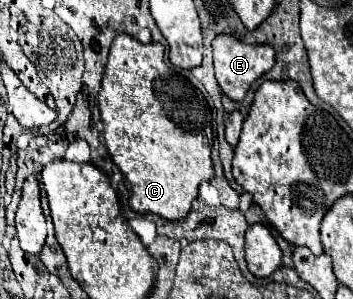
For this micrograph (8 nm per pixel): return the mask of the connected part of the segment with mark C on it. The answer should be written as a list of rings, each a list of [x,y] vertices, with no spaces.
[[[119,34],[119,38],[113,40],[105,66],[103,86],[99,92],[99,110],[103,120],[105,146],[111,154],[111,160],[119,166],[125,180],[131,184],[131,208],[135,212],[153,212],[161,218],[167,218],[169,222],[185,218],[197,200],[199,184],[215,176],[211,160],[211,108],[203,92],[183,74],[173,72],[173,68],[165,64],[165,50],[161,44],[141,44],[133,36]]]

